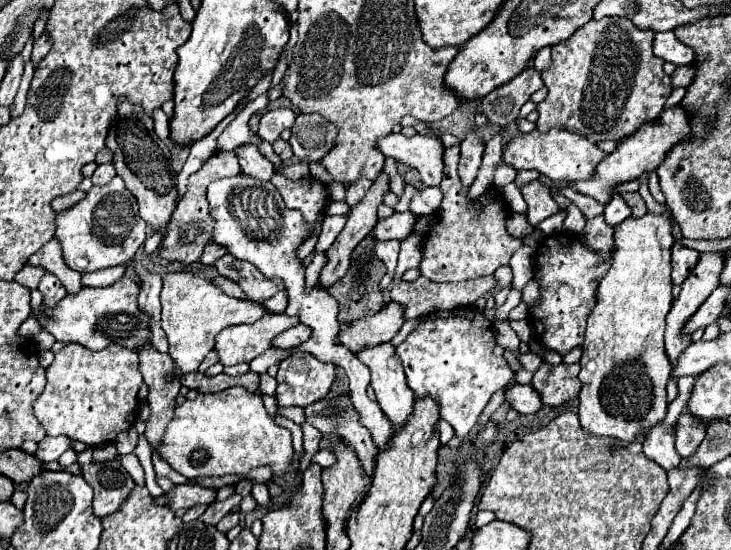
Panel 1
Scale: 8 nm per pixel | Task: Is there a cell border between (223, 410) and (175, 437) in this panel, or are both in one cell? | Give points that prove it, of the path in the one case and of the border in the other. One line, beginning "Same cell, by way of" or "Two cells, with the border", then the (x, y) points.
Same cell, by way of (201, 425)

